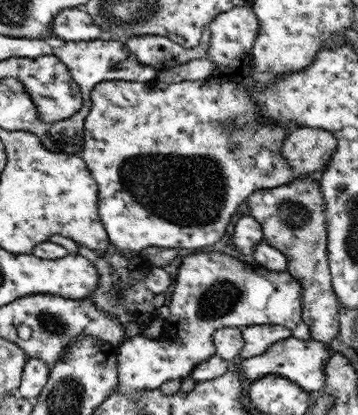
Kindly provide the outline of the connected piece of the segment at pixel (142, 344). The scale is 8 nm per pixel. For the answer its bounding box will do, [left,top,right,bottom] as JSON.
[117,252,313,395]

